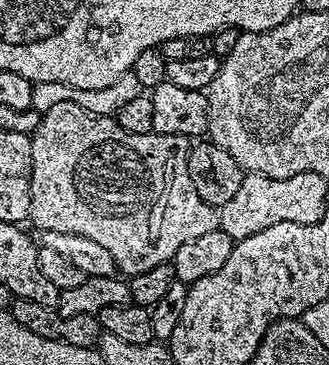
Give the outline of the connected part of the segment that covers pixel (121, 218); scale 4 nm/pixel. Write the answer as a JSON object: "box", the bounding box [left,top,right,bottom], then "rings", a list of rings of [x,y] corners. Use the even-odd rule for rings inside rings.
{"box":[28,103,218,278],"rings":[[[57,103],[55,107],[50,107],[50,111],[40,114],[40,122],[35,131],[30,135],[32,139],[32,199],[30,201],[30,211],[28,216],[31,224],[37,225],[37,230],[43,231],[62,231],[66,235],[86,235],[86,239],[94,239],[110,255],[114,255],[116,268],[125,278],[132,278],[142,271],[150,271],[150,267],[158,267],[171,262],[172,256],[182,247],[182,243],[190,243],[190,239],[199,239],[206,235],[206,231],[214,231],[218,228],[218,213],[213,206],[206,204],[205,201],[197,200],[195,202],[197,213],[180,213],[176,221],[180,225],[172,225],[172,213],[168,208],[172,205],[172,193],[168,188],[172,185],[172,172],[175,169],[180,171],[188,168],[188,150],[190,148],[189,138],[182,135],[162,135],[161,133],[147,133],[146,135],[134,135],[126,131],[117,123],[115,116],[100,117],[96,113],[86,111],[78,107],[78,103]]]}

